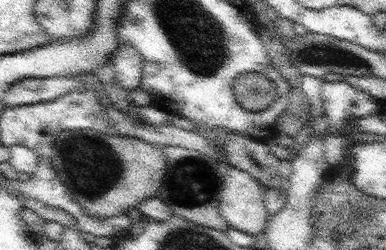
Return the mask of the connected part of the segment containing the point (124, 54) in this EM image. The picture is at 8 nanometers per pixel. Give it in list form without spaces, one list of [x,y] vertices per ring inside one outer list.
[[[122,43],[114,52],[113,65],[118,83],[129,94],[141,85],[143,60],[141,52],[130,43]]]

